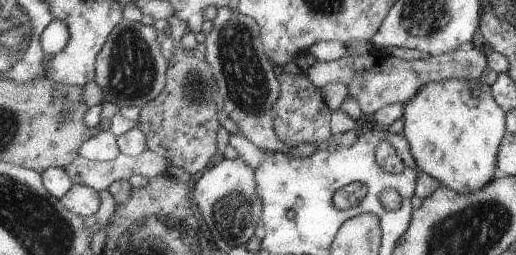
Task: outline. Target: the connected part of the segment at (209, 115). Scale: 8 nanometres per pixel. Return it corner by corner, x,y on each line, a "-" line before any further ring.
179,42
175,43
166,74
167,86
155,100
143,106
138,120
147,148
160,153
191,176
205,172
217,160
217,130
222,126
213,100
213,95
220,95
213,66
205,56
194,55
193,51
189,52

